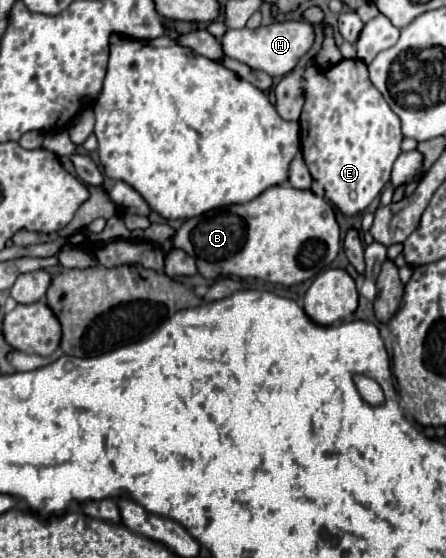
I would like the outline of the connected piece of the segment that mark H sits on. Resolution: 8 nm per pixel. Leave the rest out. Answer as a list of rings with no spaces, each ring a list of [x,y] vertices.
[[[286,20],[286,22],[272,22],[268,26],[258,26],[254,30],[250,28],[240,28],[240,30],[228,30],[222,38],[222,48],[224,54],[248,64],[254,70],[262,70],[270,74],[272,78],[282,78],[286,72],[292,72],[302,56],[308,54],[308,50],[314,44],[314,28],[306,22],[298,20]]]

